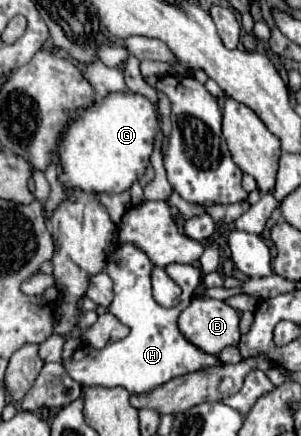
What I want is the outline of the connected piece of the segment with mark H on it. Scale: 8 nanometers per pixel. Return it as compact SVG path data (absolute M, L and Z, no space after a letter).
M124 243L114 255L108 259L106 271L114 283L114 301L108 307L124 325L130 327L130 335L116 343L106 345L104 349L94 349L92 345L82 345L76 353L64 361L68 375L80 385L102 385L102 387L126 387L130 393L150 393L158 385L166 381L194 373L200 369L208 369L214 365L222 365L218 355L204 353L194 343L190 343L182 331L178 329L178 315L190 305L196 289L202 283L202 269L192 265L168 265L166 273L178 281L182 287L182 299L176 307L166 309L158 305L152 297L152 261L148 255L136 245Z

